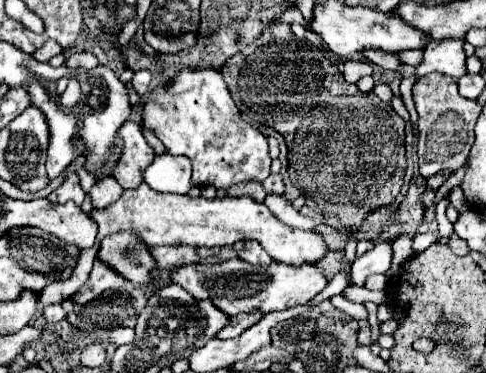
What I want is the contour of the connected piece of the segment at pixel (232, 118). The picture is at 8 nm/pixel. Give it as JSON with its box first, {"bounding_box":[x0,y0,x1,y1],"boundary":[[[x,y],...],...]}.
{"bounding_box":[143,68,271,190],"boundary":[[[181,68],[173,78],[163,80],[155,90],[145,96],[143,106],[143,128],[151,130],[173,156],[187,156],[193,162],[193,184],[211,184],[215,188],[229,190],[233,184],[245,180],[263,182],[271,172],[271,158],[267,148],[267,138],[253,126],[241,120],[241,114],[223,82],[223,76],[215,68]]]}

